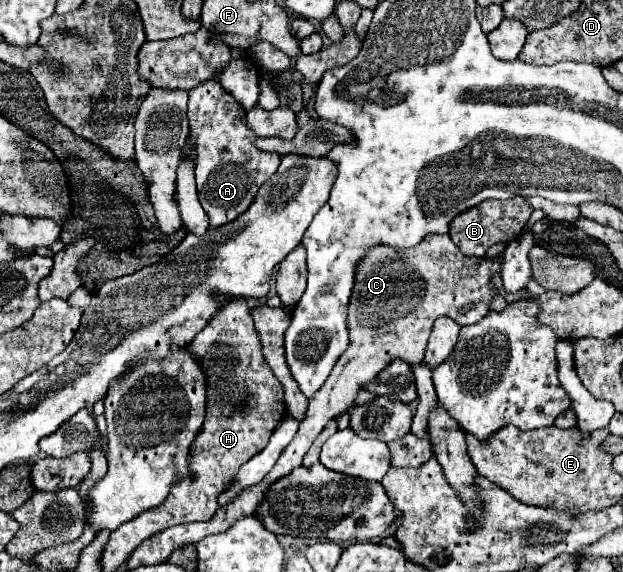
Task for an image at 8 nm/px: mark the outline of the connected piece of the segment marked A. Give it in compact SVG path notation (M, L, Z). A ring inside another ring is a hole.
M217 81L201 83L189 91L189 141L187 153L195 157L195 181L201 207L209 215L209 225L219 227L241 215L255 199L263 181L267 181L279 167L277 153L259 151L255 147L257 135L247 127L246 111L237 105L231 93L219 87Z

